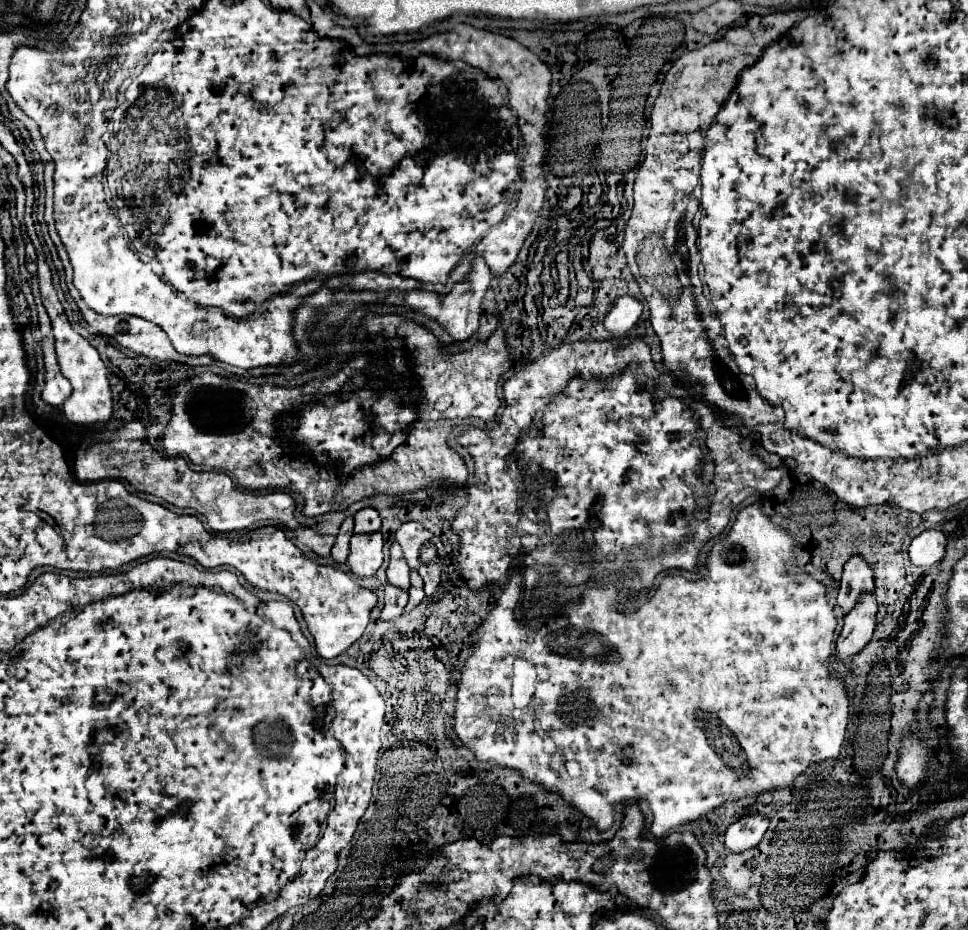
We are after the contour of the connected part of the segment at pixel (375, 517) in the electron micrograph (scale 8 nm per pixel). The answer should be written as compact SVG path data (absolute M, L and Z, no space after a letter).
M361 509L355 513L355 533L377 533L381 529L381 517L375 509Z

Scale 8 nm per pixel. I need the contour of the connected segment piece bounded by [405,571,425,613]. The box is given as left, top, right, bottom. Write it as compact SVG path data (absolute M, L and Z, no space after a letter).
M413 571L413 573L411 573L411 589L409 589L409 603L407 603L405 611L409 613L409 611L415 609L423 599L425 599L425 593L423 593L421 577L417 575L417 571Z

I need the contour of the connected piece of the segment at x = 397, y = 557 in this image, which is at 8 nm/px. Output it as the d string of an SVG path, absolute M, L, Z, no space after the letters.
M393 543L393 545L391 545L387 579L389 579L389 583L393 583L393 585L397 585L397 587L403 587L403 591L409 589L409 567L407 567L407 563L405 563L405 559L403 559L403 553L401 553L399 543Z

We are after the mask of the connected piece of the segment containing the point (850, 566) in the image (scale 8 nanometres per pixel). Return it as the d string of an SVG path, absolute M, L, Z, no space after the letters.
M851 555L851 559L843 567L841 587L839 587L839 605L843 613L851 611L857 601L857 595L863 591L873 591L873 569L863 559L863 555Z

